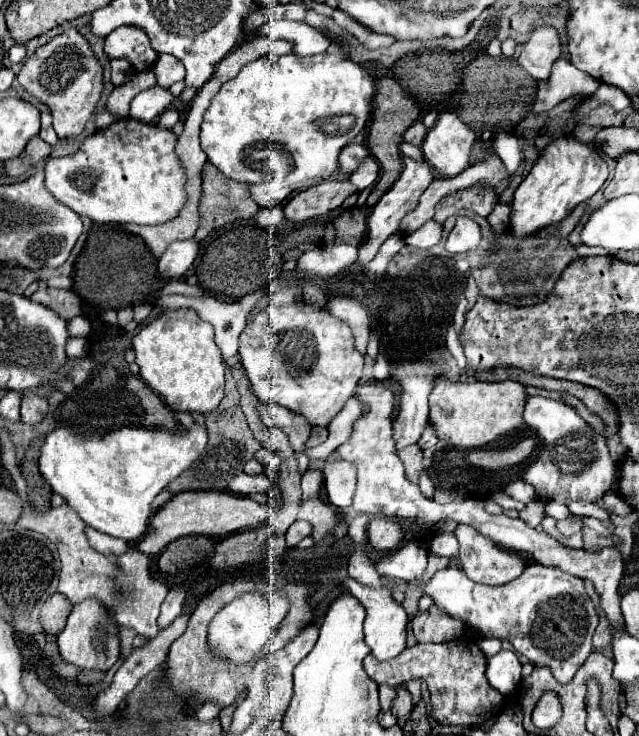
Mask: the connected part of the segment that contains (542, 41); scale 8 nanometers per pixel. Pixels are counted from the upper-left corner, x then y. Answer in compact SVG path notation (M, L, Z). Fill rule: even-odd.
M539 26L525 44L519 64L535 78L545 80L551 74L551 64L561 56L561 38L553 26Z

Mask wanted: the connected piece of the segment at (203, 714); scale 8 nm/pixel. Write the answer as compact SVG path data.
M207 702L201 710L199 710L199 720L211 720L211 718L217 718L221 712L221 706L215 704L215 702Z

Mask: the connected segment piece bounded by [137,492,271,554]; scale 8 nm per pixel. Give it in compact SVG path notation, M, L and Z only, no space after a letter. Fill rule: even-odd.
M181 492L173 500L169 500L155 516L151 518L151 532L143 538L137 548L143 554L157 554L169 542L181 536L219 536L245 528L255 528L271 516L271 508L267 504L259 504L249 496L235 496L229 492Z

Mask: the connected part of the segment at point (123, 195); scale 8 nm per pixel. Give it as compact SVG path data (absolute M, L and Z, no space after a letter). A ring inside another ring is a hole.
M123 118L107 130L85 138L83 148L73 156L45 160L45 186L65 206L77 214L91 218L97 224L163 224L177 216L185 204L185 172L175 156L177 136L155 124L145 124L135 118Z

